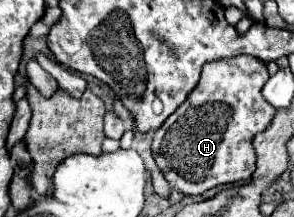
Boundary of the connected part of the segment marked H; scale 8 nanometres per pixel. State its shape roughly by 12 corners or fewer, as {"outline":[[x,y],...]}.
{"outline":[[255,58],[203,66],[153,136],[169,186],[253,176],[275,116]]}

